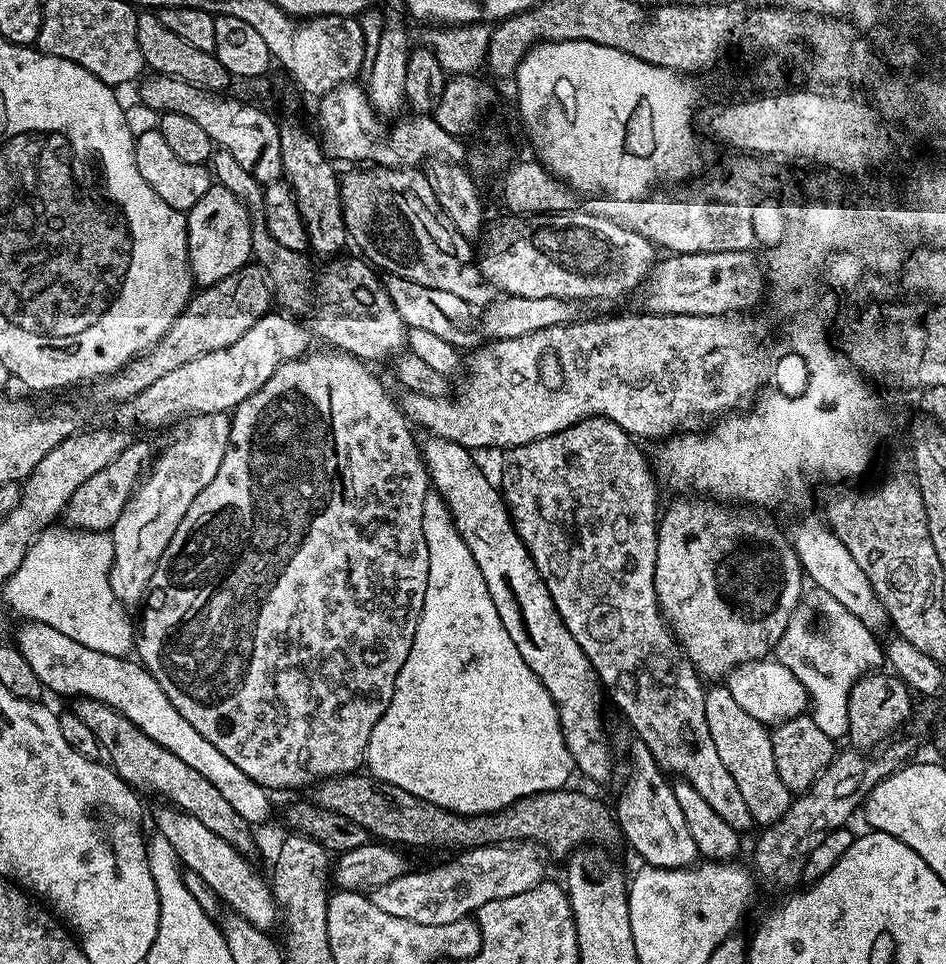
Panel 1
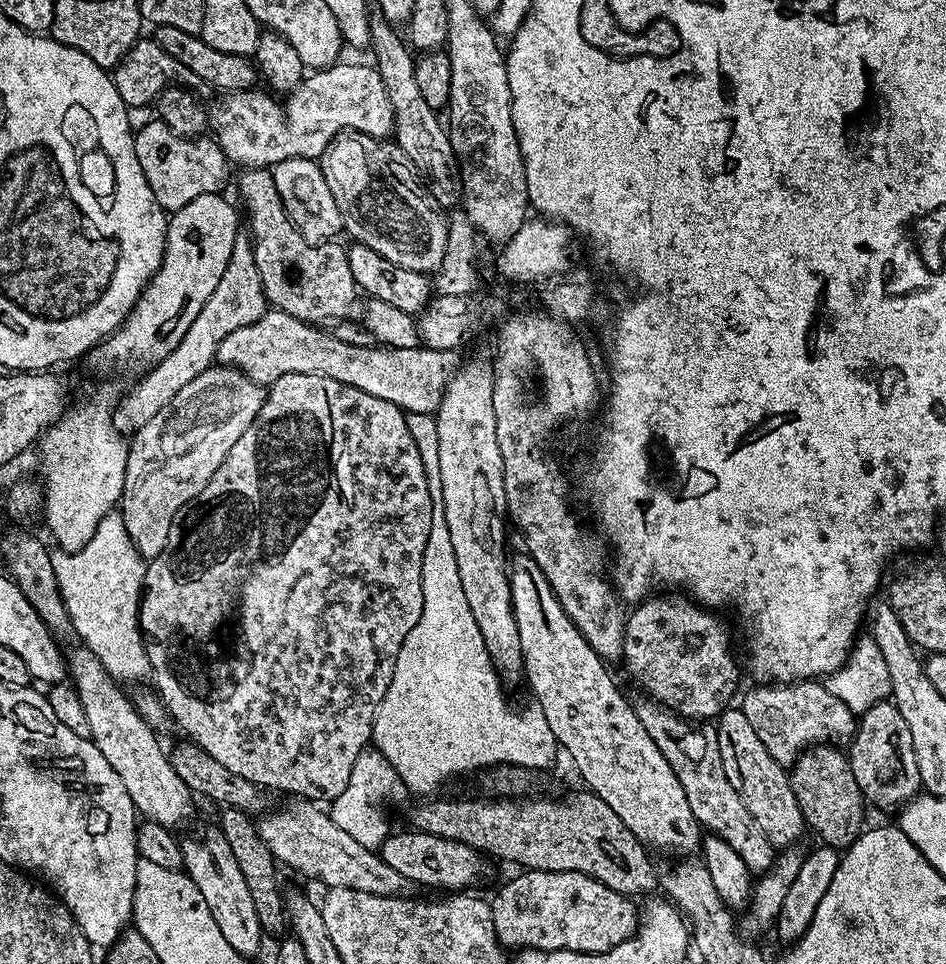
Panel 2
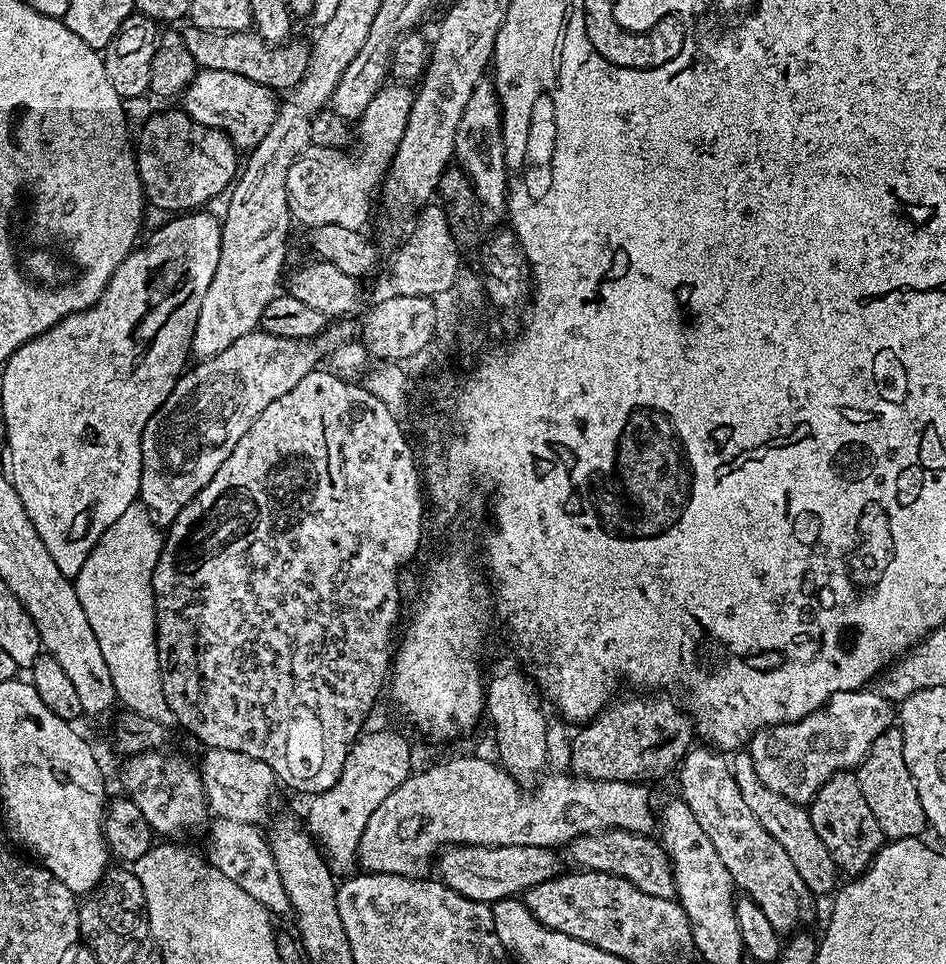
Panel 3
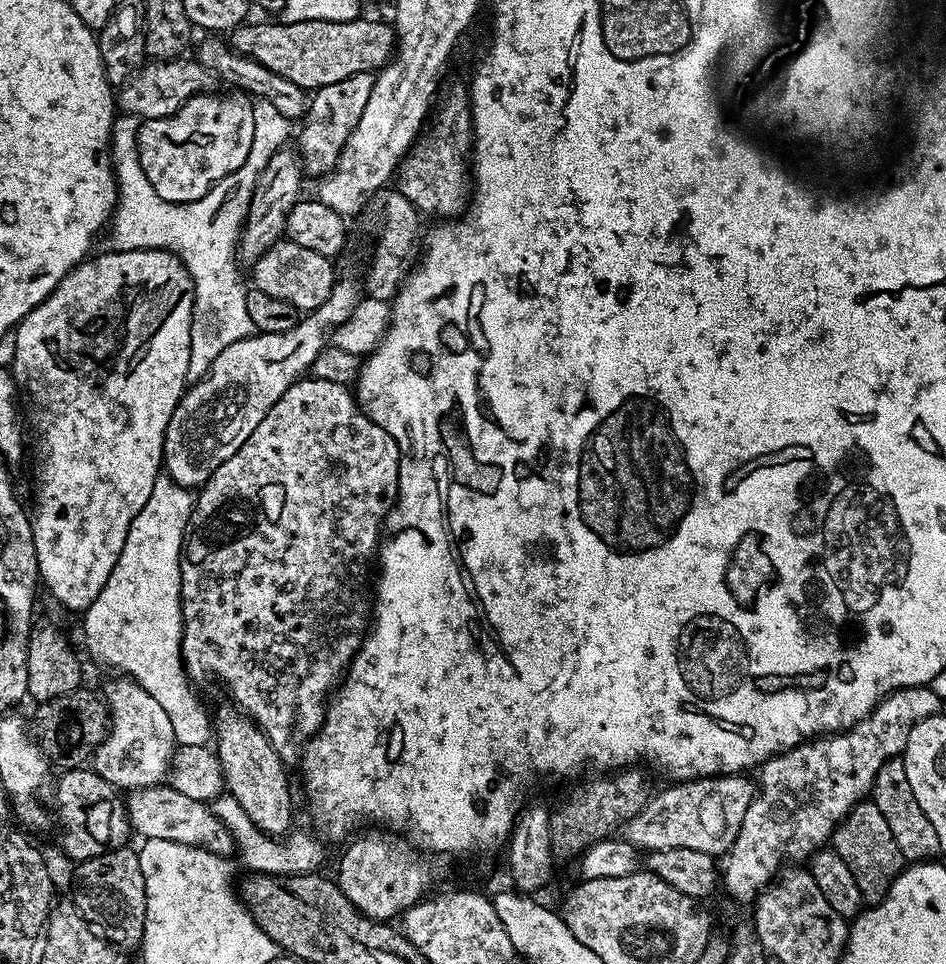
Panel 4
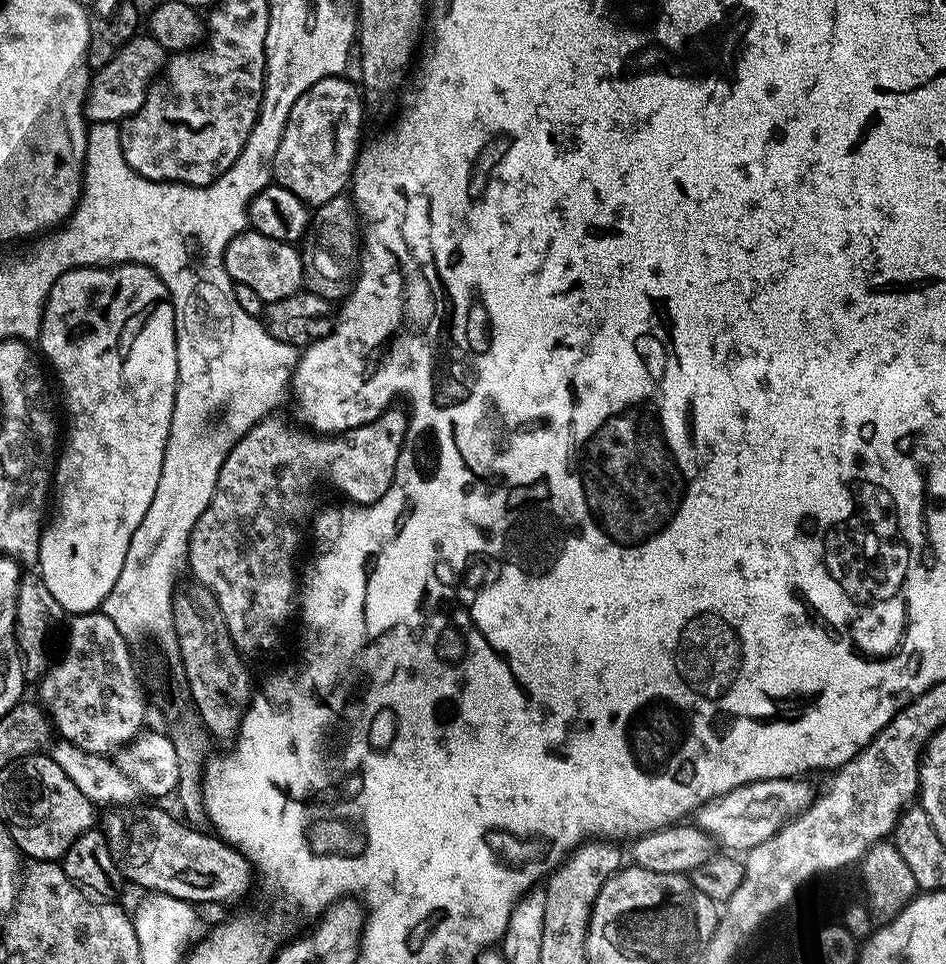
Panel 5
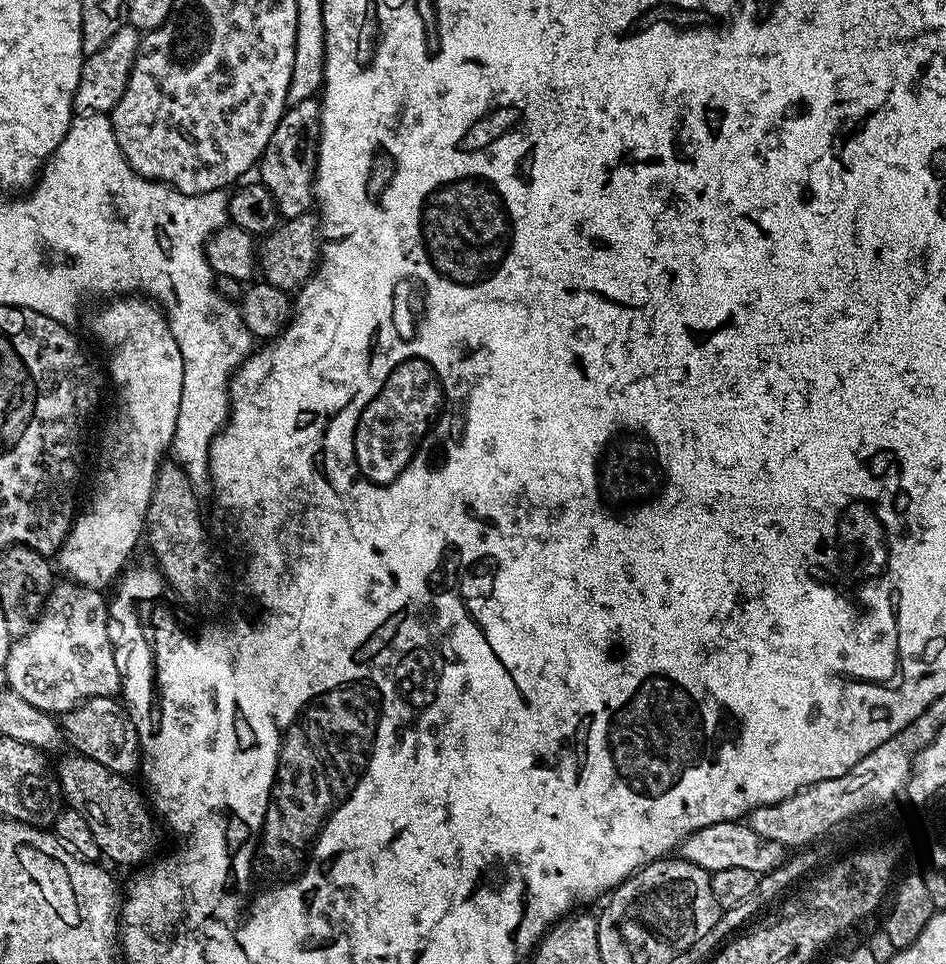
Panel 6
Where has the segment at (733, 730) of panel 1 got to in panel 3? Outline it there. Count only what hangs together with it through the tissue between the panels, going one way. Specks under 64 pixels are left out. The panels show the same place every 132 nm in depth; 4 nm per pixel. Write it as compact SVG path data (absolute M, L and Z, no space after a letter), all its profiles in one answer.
M746 750L737 751L731 757L730 763L746 806L753 811L754 816L765 827L766 832L770 833L771 837L789 855L790 862L797 867L798 874L802 877L802 882L805 882L815 897L820 898L828 893L831 895L835 891L834 882L837 877L839 878L840 871L830 855L830 850L823 845L822 838L814 829L813 820L807 809L801 804L790 802L784 795L775 793L774 790L762 783L758 778L757 771L753 768L753 758Z

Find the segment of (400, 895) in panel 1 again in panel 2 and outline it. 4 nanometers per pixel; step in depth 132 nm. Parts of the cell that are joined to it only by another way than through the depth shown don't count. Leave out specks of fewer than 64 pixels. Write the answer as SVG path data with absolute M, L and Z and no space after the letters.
M303 798L291 802L293 804L278 809L276 816L265 815L258 824L262 842L283 867L285 864L312 880L321 880L325 889L349 887L369 894L399 896L409 887L408 880L402 878L398 870L386 866L375 851L366 849L357 839L346 834L346 830L333 821L323 807Z

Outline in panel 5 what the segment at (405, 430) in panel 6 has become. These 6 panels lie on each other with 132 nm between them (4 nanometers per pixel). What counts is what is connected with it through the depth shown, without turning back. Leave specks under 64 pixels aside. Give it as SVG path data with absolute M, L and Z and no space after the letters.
M389 410L381 414L376 420L368 424L361 424L358 428L353 428L347 432L339 434L317 434L311 430L305 430L303 427L295 428L292 424L287 424L280 417L280 414L272 414L267 418L260 420L249 432L247 432L237 444L230 450L226 462L222 462L222 470L218 474L218 482L206 510L194 522L192 533L188 539L188 551L186 553L187 567L192 567L191 579L202 587L208 588L218 602L222 610L222 618L230 630L230 638L234 642L236 651L245 658L256 656L259 652L272 652L280 644L280 639L284 636L284 627L288 624L288 619L293 619L294 613L298 608L298 568L296 572L296 548L295 544L299 542L300 536L296 533L295 524L307 517L313 511L311 492L315 490L316 484L329 484L332 488L337 488L344 495L345 501L353 504L373 504L382 498L390 490L392 480L396 477L396 469L400 467L400 454L404 450L404 435L408 429L408 417L402 411Z

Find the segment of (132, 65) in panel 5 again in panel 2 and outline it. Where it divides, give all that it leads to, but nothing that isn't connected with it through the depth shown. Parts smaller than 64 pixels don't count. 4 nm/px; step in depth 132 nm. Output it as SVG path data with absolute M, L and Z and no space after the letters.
M337 62L327 70L313 71L304 83L285 99L288 101L285 102L284 108L276 101L279 99L267 91L264 93L260 92L261 90L249 90L217 95L217 100L208 108L208 126L216 143L224 149L224 157L233 165L240 164L241 169L271 169L273 164L295 156L319 161L330 146L330 142L340 132L351 130L377 138L391 137L396 127L396 119L390 106L390 98L386 94L386 86L382 86L378 70L371 63L344 63Z

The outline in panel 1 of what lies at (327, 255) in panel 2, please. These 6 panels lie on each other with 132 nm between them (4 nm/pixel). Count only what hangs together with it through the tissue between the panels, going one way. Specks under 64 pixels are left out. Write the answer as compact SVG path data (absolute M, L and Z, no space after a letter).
M216 150L212 154L210 168L215 183L230 190L248 207L252 217L252 254L255 263L268 276L275 303L293 317L309 316L313 324L311 327L316 327L321 338L332 343L329 345L333 349L348 352L365 362L388 360L396 356L406 344L406 325L394 308L394 302L390 302L390 294L384 289L377 269L363 258L332 258L316 276L305 253L286 250L286 246L278 246L278 242L274 242L264 224L264 188L256 181L255 171L244 164L247 163L241 157Z

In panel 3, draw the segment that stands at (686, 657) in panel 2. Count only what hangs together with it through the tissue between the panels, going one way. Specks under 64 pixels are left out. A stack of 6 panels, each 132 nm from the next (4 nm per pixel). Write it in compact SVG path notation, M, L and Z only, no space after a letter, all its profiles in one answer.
M640 694L644 696L624 696L613 699L604 711L599 712L592 720L579 729L580 732L572 740L572 768L571 771L577 776L585 776L590 780L627 780L629 782L649 782L656 780L659 776L664 776L667 772L675 773L681 760L687 757L694 744L694 724L690 719L689 713L682 710L681 705L675 699L669 698L664 694Z

